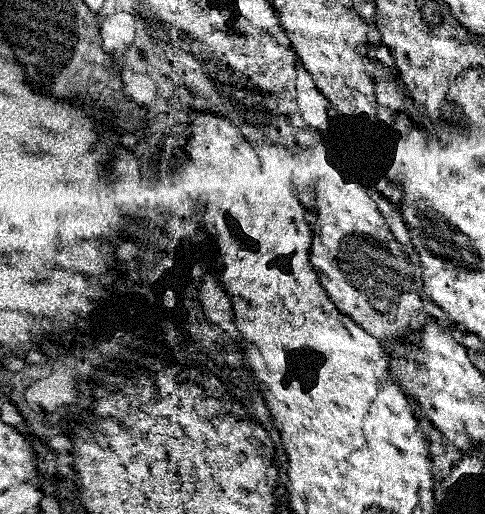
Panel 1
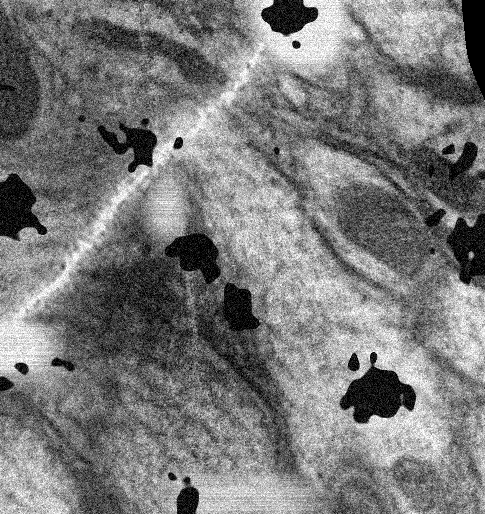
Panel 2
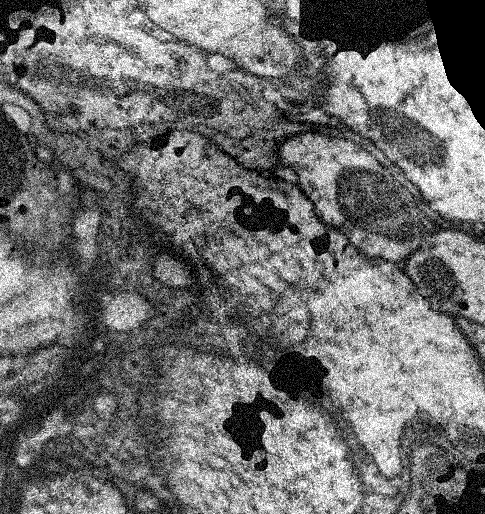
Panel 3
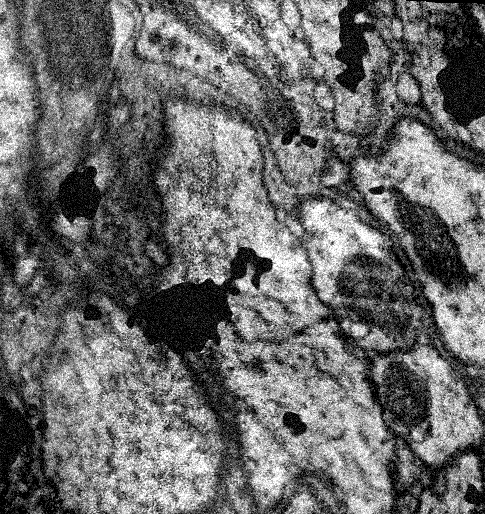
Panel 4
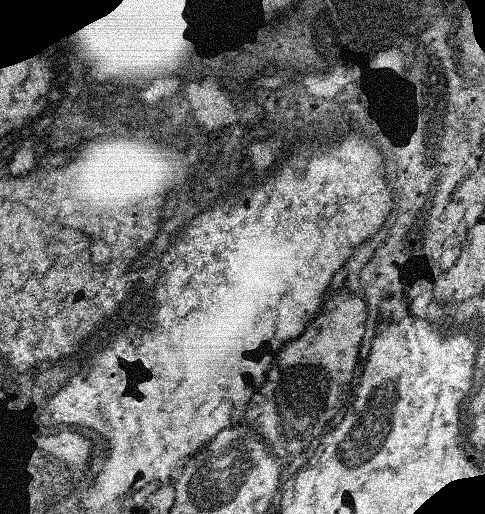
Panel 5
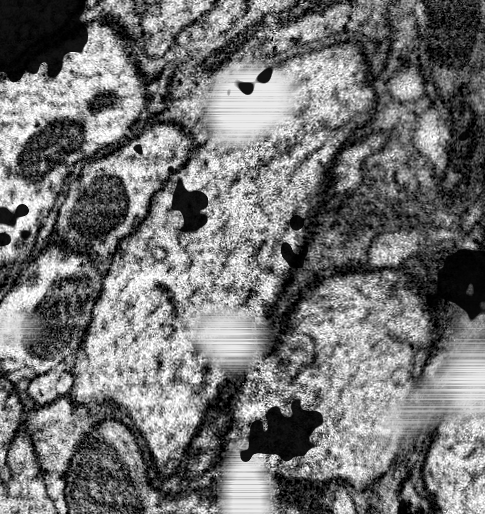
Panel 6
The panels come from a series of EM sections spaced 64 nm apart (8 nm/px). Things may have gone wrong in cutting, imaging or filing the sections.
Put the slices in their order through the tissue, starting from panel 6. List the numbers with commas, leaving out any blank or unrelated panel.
6, 5, 4, 3, 2, 1

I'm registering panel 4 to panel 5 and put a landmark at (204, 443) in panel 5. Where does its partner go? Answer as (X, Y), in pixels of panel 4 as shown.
(364, 386)

